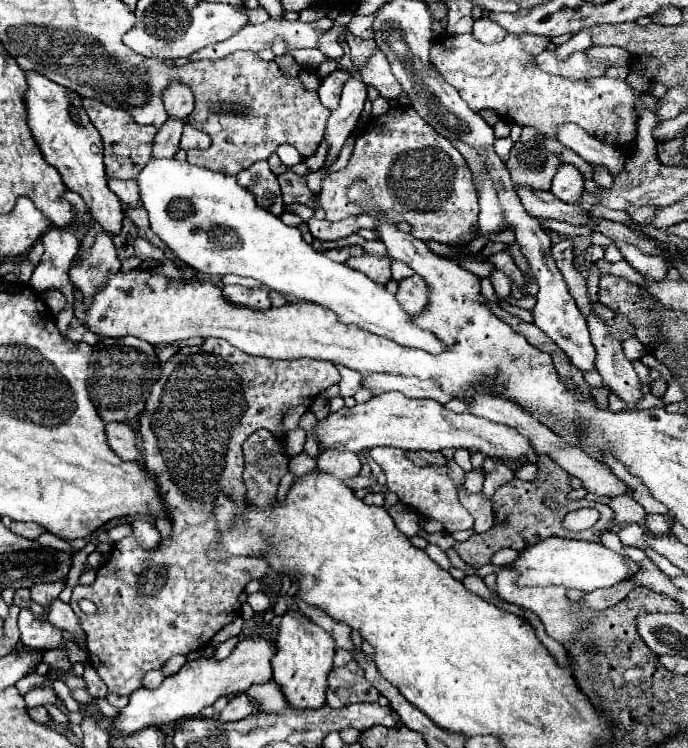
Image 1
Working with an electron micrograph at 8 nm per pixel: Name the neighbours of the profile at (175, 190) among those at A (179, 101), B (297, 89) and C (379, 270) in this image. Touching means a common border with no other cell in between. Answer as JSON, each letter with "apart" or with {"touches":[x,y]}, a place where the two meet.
{"A":"apart","B":{"touches":[209,169]},"C":{"touches":[364,273]}}

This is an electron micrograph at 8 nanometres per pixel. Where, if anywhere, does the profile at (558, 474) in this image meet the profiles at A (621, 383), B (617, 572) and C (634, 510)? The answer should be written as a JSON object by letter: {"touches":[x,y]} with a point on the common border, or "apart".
{"A":"apart","B":{"touches":[563,537]},"C":{"touches":[613,516]}}

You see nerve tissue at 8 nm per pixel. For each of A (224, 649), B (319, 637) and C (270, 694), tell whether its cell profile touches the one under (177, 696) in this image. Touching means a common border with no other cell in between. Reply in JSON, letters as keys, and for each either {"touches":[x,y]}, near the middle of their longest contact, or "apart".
{"A":{"touches":[229,654]},"B":{"touches":[271,660]},"C":{"touches":[258,683]}}

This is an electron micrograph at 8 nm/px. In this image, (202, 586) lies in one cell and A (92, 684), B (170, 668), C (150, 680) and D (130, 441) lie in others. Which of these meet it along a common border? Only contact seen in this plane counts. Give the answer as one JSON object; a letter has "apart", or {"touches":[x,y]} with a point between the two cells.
{"A":{"touches":[99,676]},"B":{"touches":[173,656]},"C":{"touches":[146,672]},"D":{"touches":[139,446]}}

